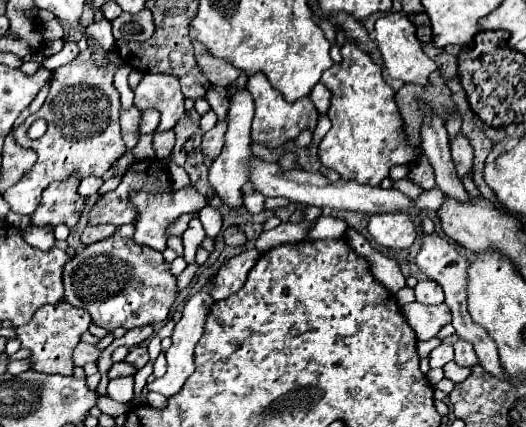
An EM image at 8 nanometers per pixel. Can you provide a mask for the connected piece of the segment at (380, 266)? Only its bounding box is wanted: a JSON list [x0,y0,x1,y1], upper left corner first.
[363,250,405,294]

